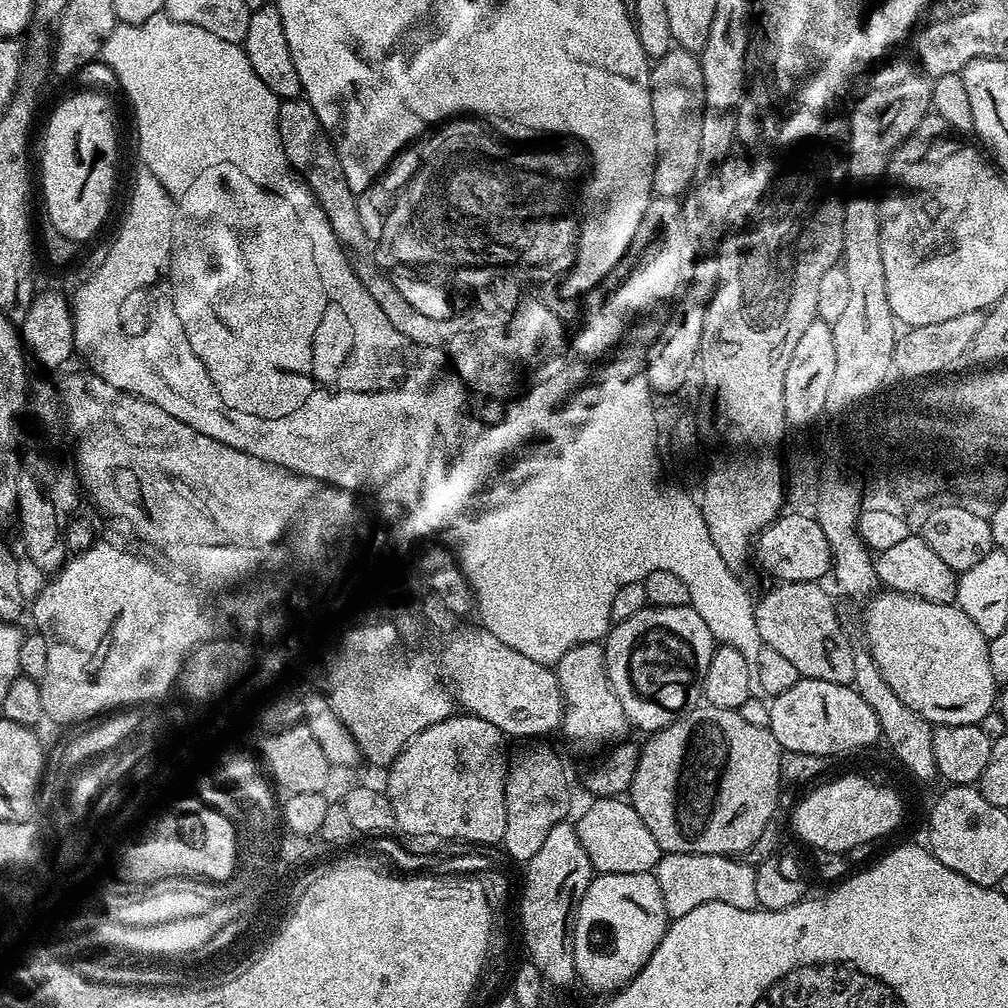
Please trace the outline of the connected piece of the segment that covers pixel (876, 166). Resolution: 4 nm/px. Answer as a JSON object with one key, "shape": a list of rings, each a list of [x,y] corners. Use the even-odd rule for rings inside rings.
{"shape":[[[915,63],[888,64],[872,76],[872,88],[852,108],[852,117],[846,120],[846,172],[856,180],[876,180],[888,171],[890,157],[932,112],[932,80]]]}

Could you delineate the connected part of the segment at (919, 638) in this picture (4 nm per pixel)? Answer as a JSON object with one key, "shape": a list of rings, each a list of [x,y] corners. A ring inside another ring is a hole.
{"shape":[[[880,590],[863,608],[864,636],[868,639],[866,650],[874,662],[878,662],[878,670],[882,670],[882,678],[886,678],[890,690],[894,690],[894,694],[898,694],[898,698],[914,710],[914,714],[926,718],[933,726],[966,726],[979,724],[988,712],[993,711],[998,700],[998,686],[994,682],[994,674],[990,674],[988,640],[955,603],[930,602],[921,596]]]}

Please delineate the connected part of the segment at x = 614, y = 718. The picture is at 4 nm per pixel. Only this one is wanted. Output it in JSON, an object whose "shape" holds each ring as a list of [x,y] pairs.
{"shape":[[[599,643],[571,648],[562,654],[562,658],[554,665],[554,671],[564,695],[562,733],[566,739],[573,740],[576,744],[612,746],[627,737],[624,735],[630,732],[630,725],[626,710],[622,710],[618,694],[614,694],[610,686],[604,649]]]}

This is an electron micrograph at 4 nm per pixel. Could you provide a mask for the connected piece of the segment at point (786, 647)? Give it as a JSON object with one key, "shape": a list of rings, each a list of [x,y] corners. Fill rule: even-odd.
{"shape":[[[820,582],[777,583],[755,601],[758,634],[763,647],[778,650],[794,665],[801,678],[851,685],[854,678],[854,645],[848,641],[836,604]]]}

